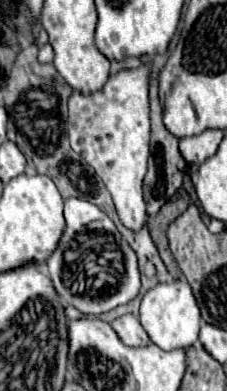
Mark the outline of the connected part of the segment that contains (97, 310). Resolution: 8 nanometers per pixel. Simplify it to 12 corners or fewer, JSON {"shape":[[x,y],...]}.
{"shape":[[82,198],[46,262],[56,292],[102,314],[140,292],[138,258]]}

